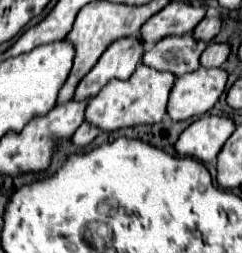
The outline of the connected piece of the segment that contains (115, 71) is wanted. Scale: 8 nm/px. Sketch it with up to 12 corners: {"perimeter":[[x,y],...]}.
{"perimeter":[[113,42],[77,84],[73,100],[91,100],[113,78],[135,72],[143,44]]}

